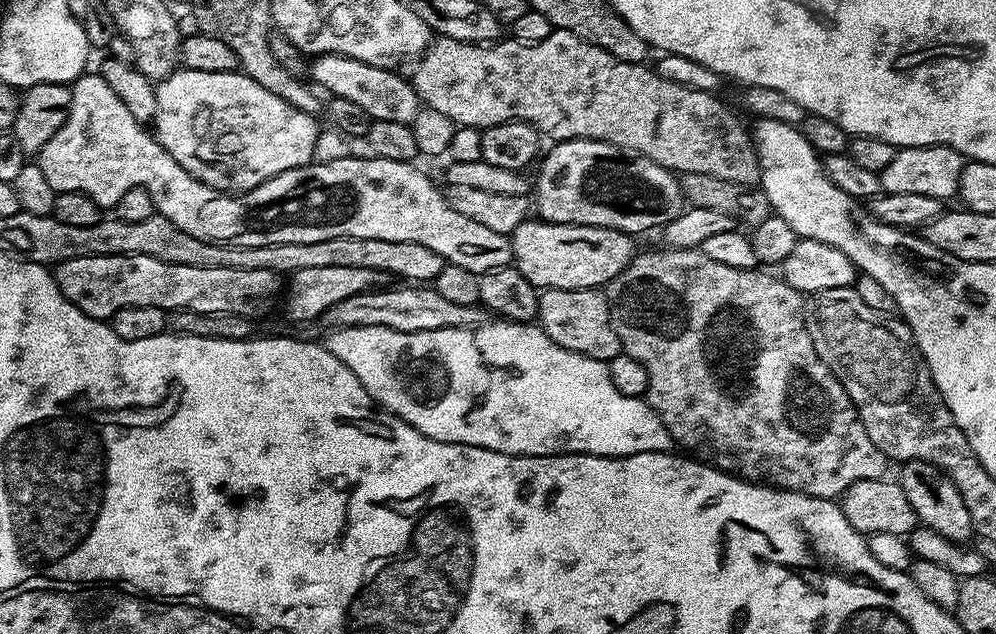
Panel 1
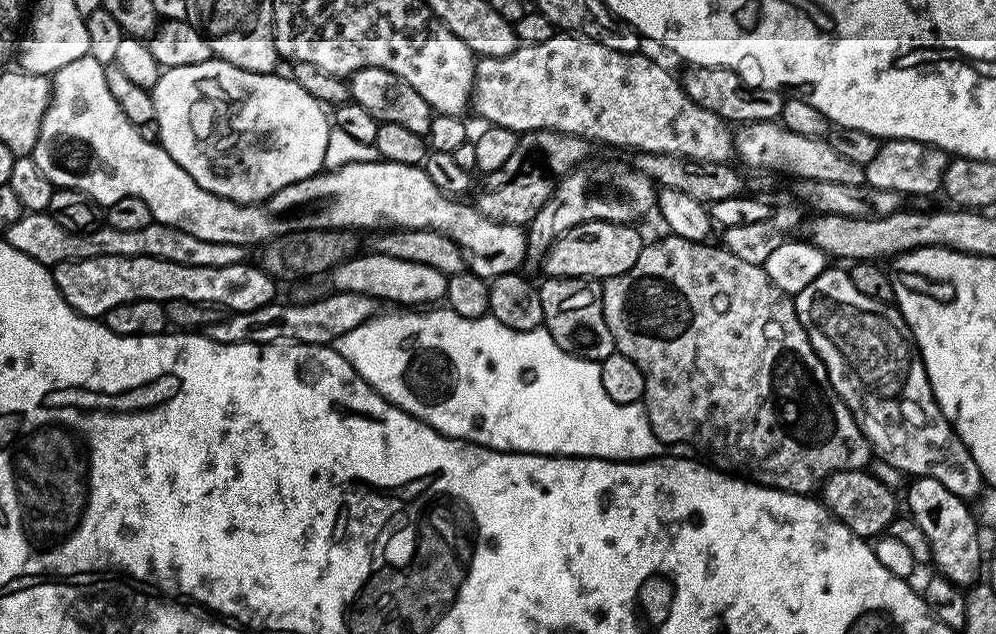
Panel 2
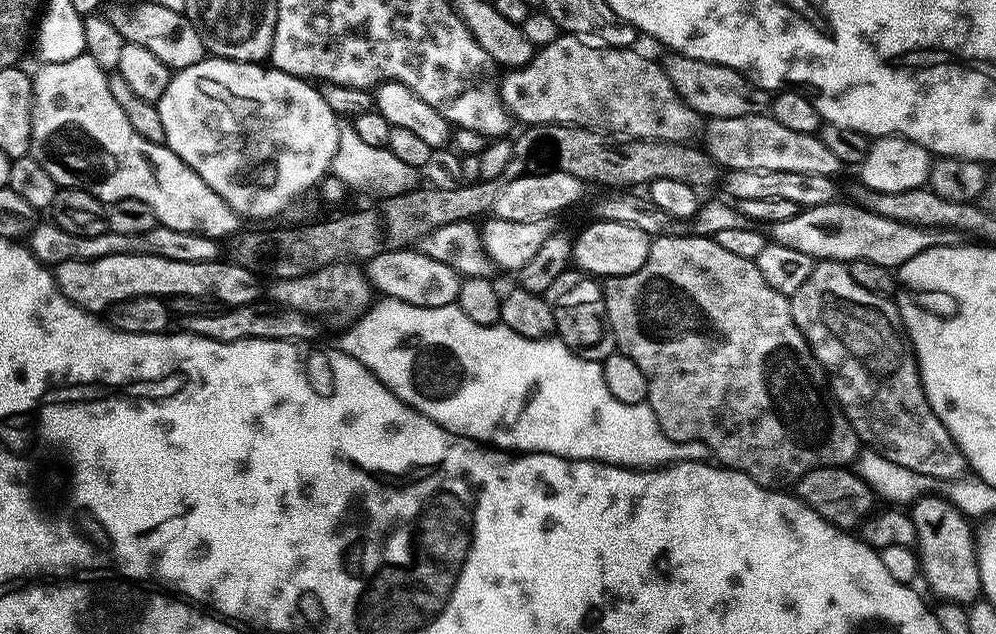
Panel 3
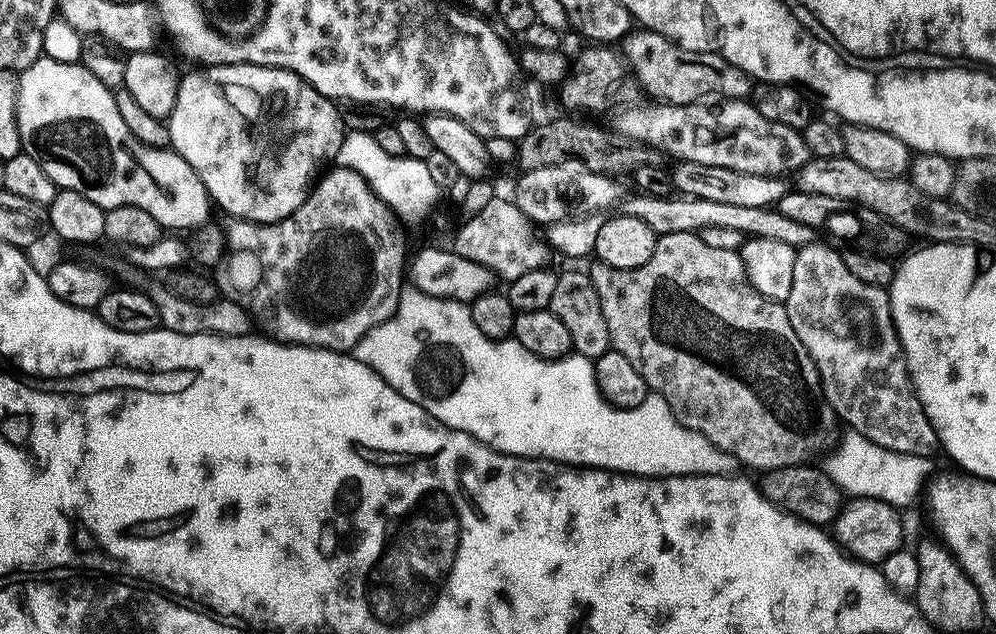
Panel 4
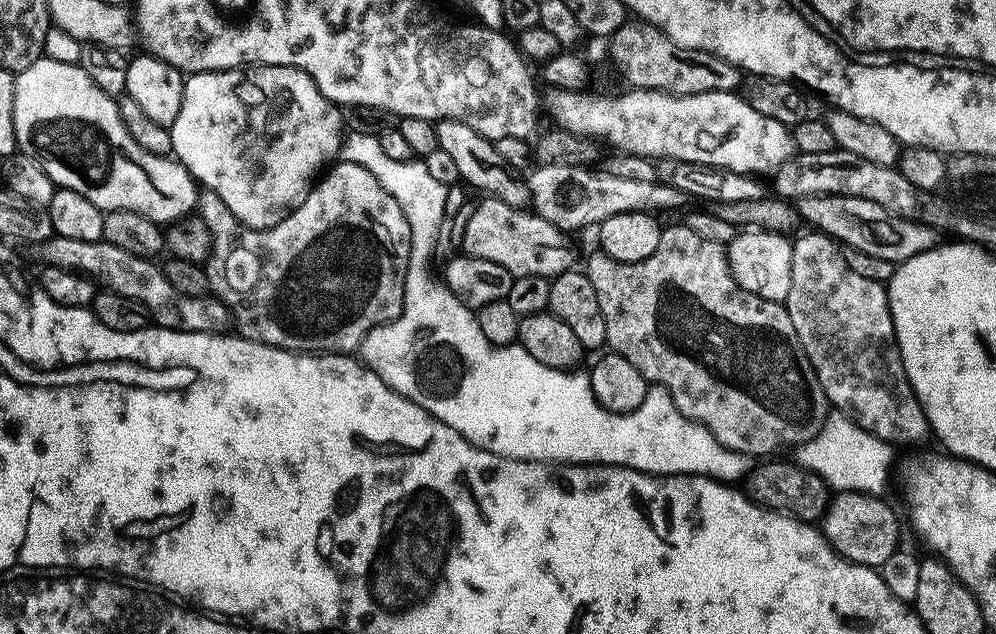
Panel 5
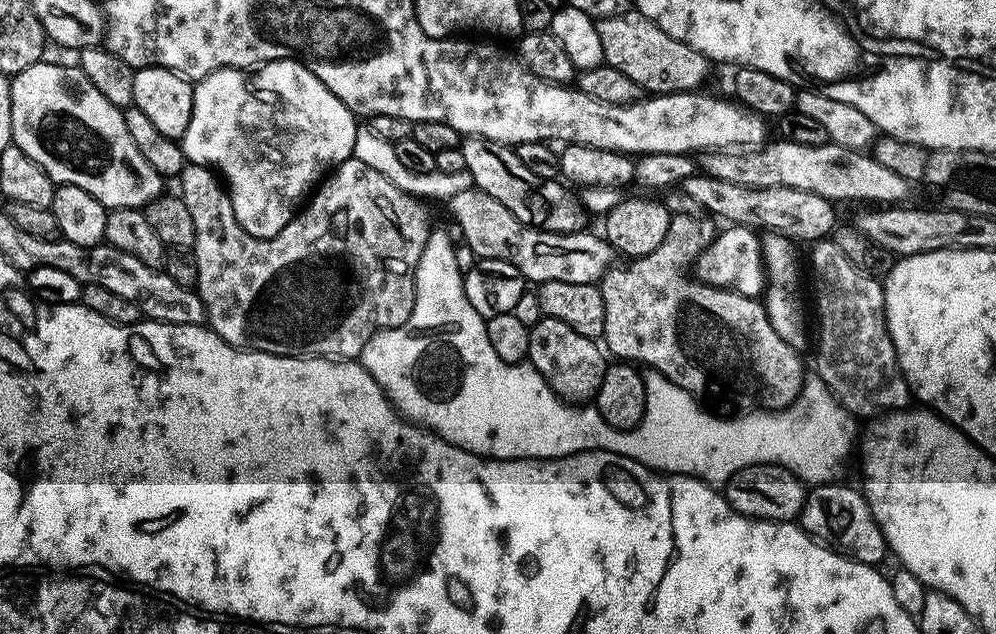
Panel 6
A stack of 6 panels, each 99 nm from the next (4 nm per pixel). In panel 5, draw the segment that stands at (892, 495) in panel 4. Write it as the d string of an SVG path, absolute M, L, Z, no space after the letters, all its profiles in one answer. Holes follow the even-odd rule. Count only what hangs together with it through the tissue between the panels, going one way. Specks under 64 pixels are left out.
M833 411L821 426L820 433L813 440L807 440L799 449L798 463L805 472L819 476L829 489L836 492L880 494L888 480L891 450L893 451L885 441L862 430L862 426L855 424L849 416Z

